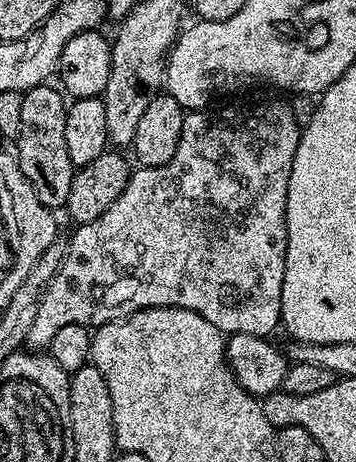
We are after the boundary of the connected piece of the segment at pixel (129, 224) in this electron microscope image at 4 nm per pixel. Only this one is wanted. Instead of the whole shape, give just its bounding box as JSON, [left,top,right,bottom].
[25,101,302,351]

